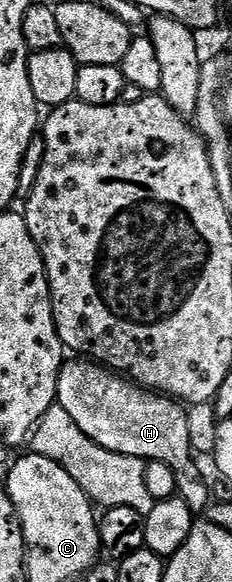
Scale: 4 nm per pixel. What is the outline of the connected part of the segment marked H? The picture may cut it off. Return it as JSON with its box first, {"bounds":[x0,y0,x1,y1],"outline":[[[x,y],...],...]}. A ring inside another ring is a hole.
{"bounds":[56,360,213,515],"outline":[[[69,360],[60,369],[56,402],[67,411],[75,425],[105,450],[144,461],[167,463],[175,471],[176,494],[195,515],[202,514],[209,507],[213,493],[197,470],[190,447],[188,410],[174,398],[148,390],[96,362]]]}

